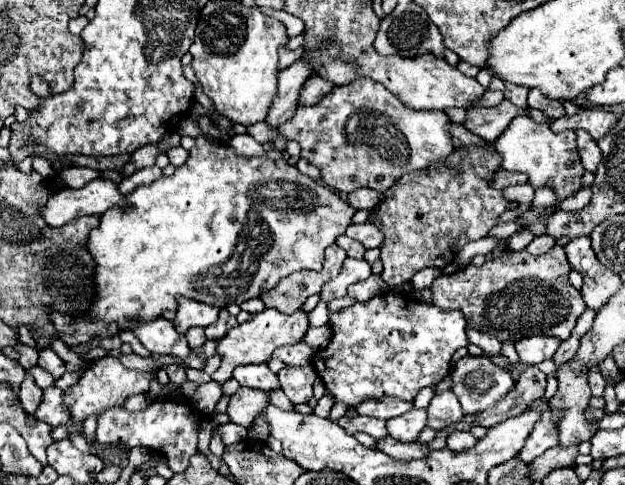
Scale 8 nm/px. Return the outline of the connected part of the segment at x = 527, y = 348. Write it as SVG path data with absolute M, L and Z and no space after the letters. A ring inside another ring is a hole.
M532 335L518 339L514 343L516 353L524 365L538 365L544 359L550 359L556 353L558 345L560 345L558 337L548 337L548 335Z

